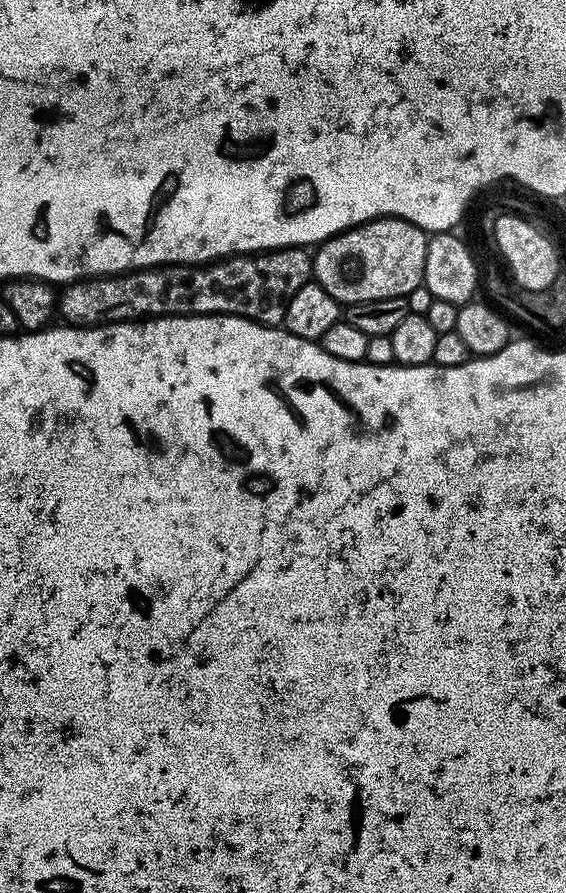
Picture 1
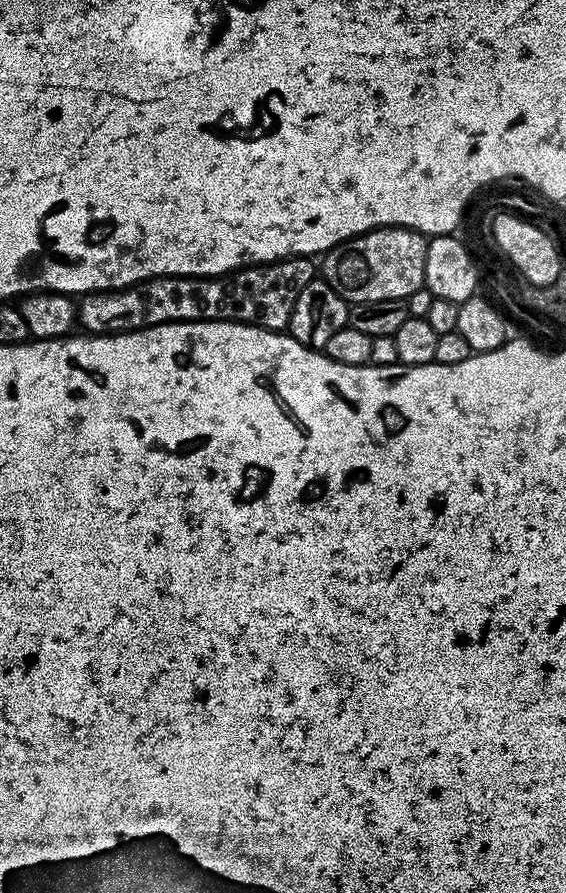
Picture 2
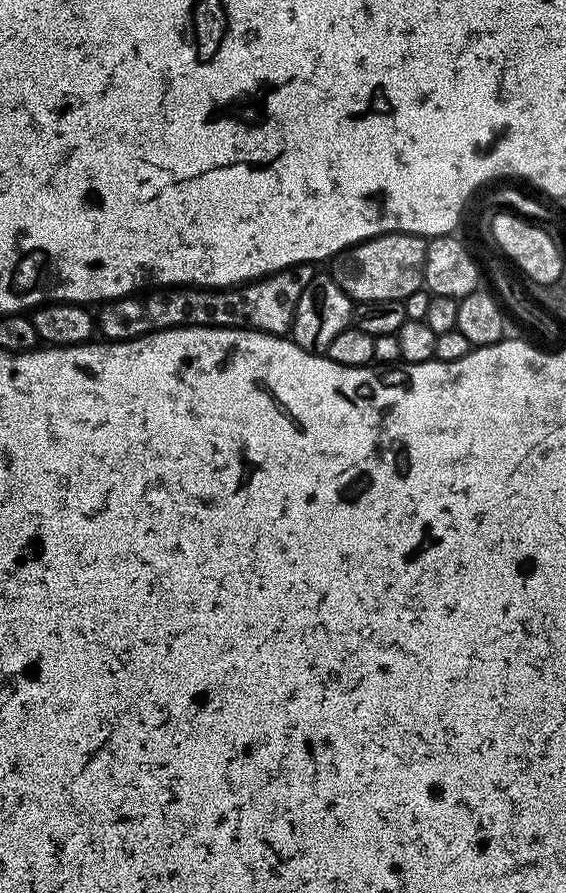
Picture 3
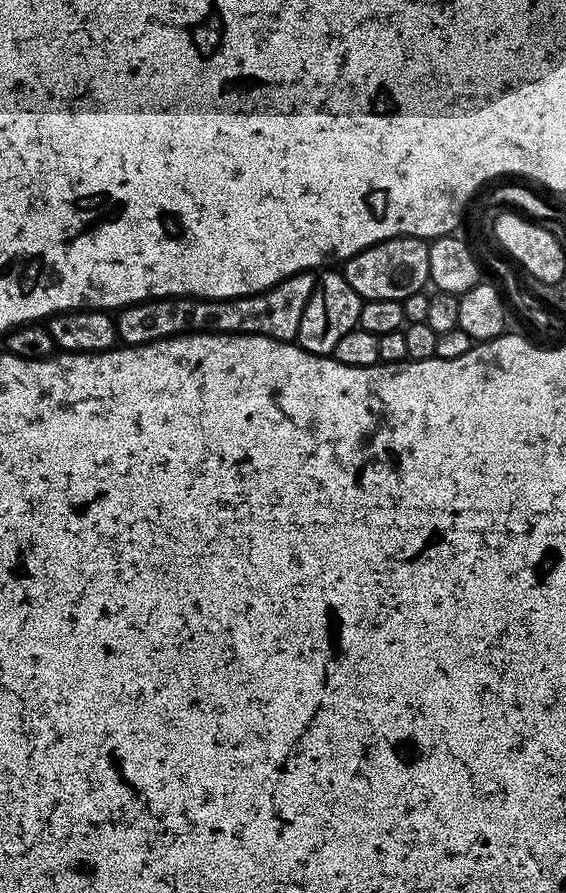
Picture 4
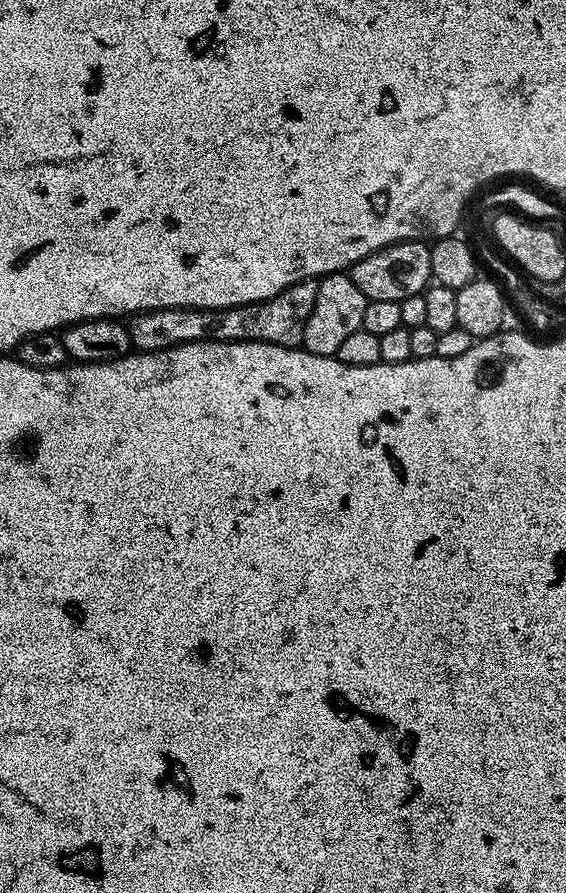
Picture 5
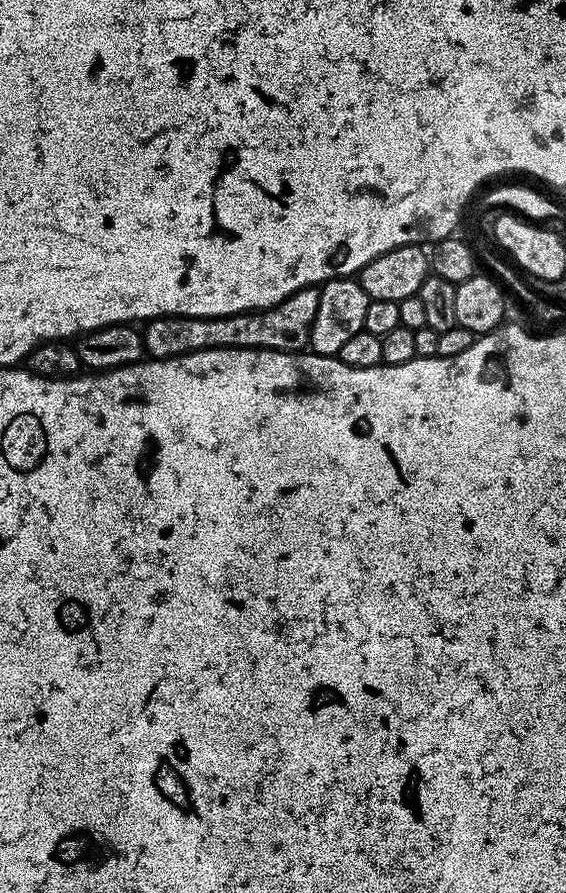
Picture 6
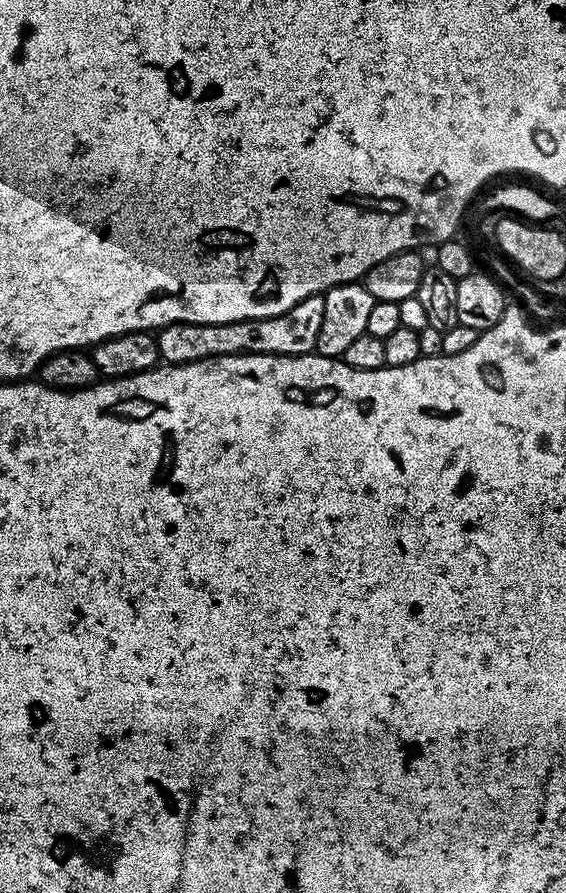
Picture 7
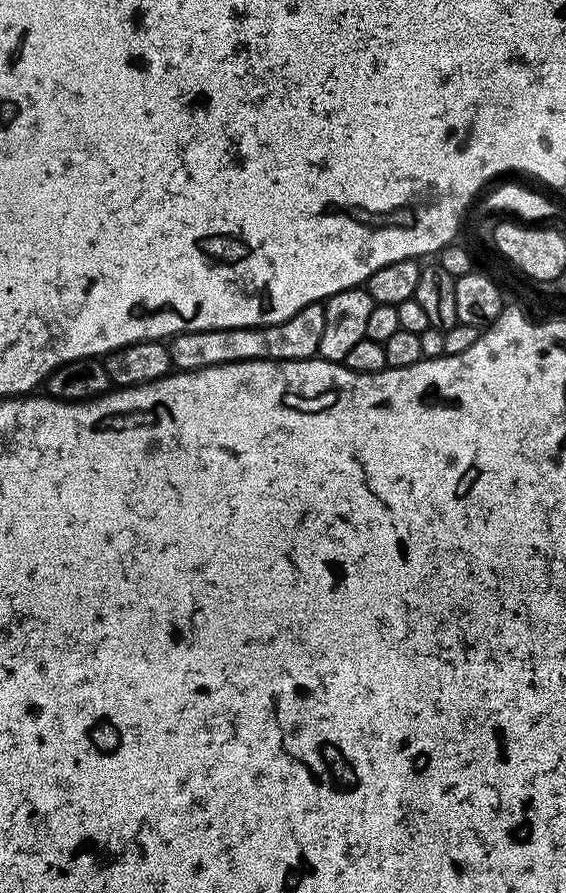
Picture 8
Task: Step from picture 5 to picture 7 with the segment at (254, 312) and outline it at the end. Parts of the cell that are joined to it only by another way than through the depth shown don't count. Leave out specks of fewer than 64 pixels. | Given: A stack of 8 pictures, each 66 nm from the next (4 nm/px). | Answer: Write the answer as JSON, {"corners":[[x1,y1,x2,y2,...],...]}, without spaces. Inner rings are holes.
{"corners":[[323,295,302,298,286,314,274,318,258,318,225,324,168,324,155,333,161,361,166,364,198,362,215,356,237,356,243,352,267,356,307,356,316,352,318,329,322,326]]}

